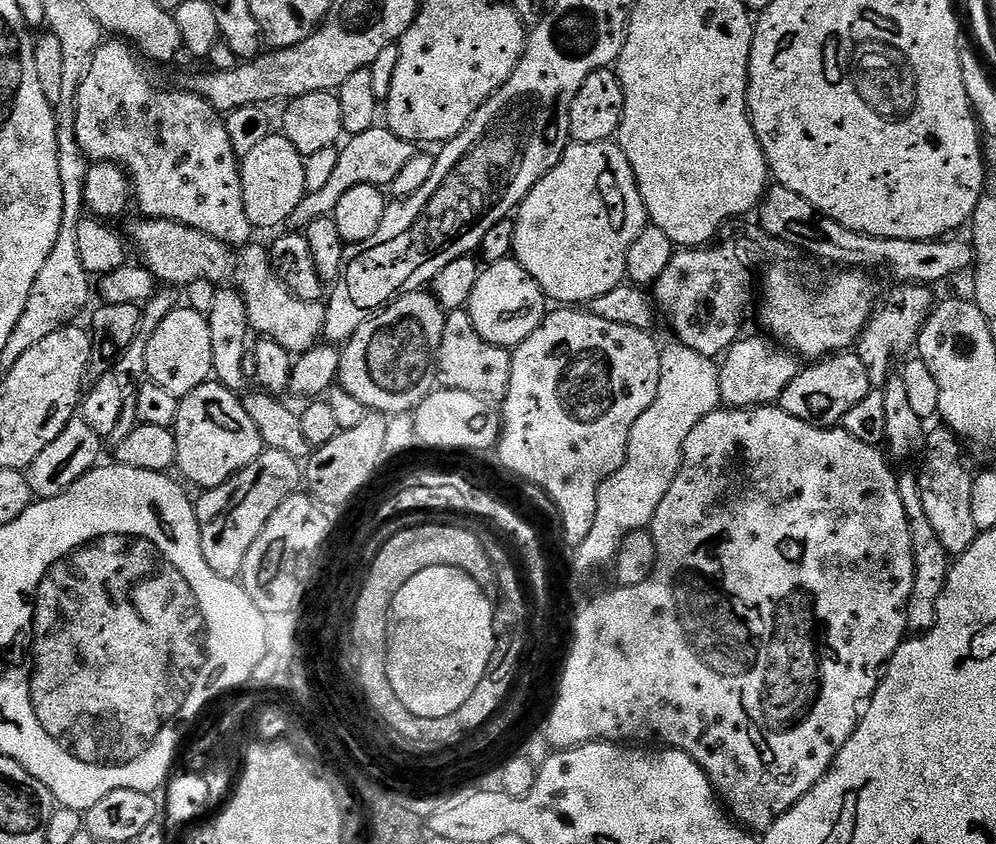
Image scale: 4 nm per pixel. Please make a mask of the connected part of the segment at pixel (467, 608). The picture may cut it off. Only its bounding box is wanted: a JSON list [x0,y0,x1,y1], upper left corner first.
[388,566,494,718]

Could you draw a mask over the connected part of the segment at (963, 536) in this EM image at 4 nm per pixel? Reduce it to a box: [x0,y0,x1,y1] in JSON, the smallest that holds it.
[918,426,978,558]

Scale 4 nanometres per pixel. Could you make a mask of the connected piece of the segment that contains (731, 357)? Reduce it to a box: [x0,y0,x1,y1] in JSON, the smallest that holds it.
[718,336,801,408]

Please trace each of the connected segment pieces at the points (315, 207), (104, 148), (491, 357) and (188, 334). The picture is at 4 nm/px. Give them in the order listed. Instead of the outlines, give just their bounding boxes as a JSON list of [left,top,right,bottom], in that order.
[[287,126,418,230],[76,38,254,250],[436,310,512,402],[146,306,213,398]]

